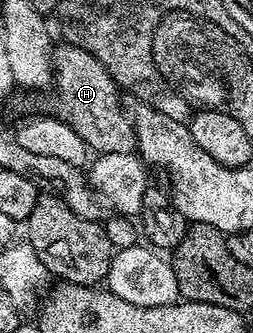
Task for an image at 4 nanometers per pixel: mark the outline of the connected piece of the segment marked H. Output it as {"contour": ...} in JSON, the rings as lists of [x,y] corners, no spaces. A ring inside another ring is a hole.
{"contour":[[[69,44],[61,45],[55,45],[52,50],[52,86],[53,89],[58,89],[58,98],[62,101],[61,117],[95,155],[112,152],[135,153],[134,126],[126,112],[120,87],[108,72],[108,68],[104,68],[104,64],[100,64],[100,60],[92,56],[92,52],[84,52],[84,48],[76,48]]]}

